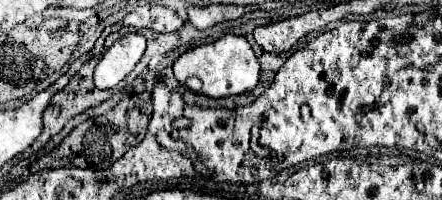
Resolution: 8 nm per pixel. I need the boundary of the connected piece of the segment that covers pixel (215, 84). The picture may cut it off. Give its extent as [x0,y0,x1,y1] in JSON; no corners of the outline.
[173,35,259,99]

